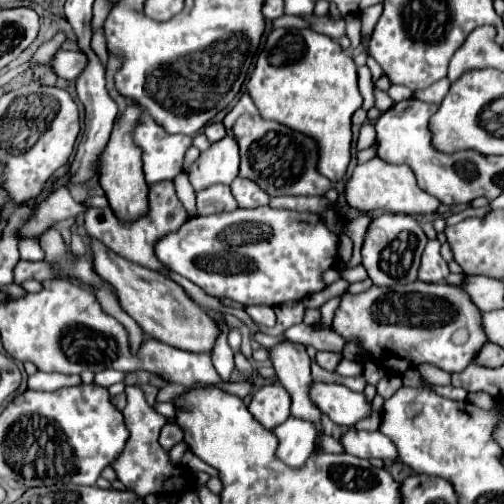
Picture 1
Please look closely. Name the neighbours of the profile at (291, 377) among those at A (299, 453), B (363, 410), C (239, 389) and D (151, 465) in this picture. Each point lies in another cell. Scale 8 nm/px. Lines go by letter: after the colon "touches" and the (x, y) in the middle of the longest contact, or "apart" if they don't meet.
A: touches (308, 419)
B: touches (312, 401)
C: apart
D: apart

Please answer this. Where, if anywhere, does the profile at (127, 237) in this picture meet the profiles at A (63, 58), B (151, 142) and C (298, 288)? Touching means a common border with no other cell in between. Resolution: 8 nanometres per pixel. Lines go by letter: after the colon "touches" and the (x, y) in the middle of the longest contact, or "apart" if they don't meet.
A: apart
B: touches (160, 180)
C: touches (164, 236)

